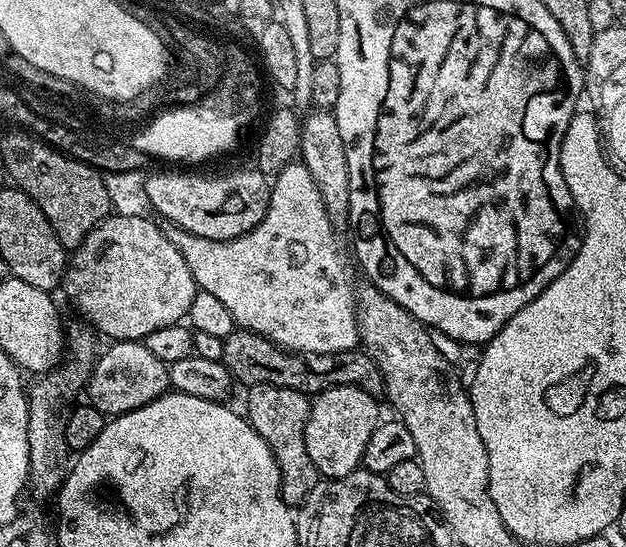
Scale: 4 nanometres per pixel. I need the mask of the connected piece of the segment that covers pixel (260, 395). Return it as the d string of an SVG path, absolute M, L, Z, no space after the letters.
M252 385L247 393L250 394L246 397L244 416L260 439L268 443L280 467L284 503L291 507L301 506L312 487L316 487L320 480L318 469L308 456L308 447L304 444L304 427L308 423L311 398L300 391L279 385Z

